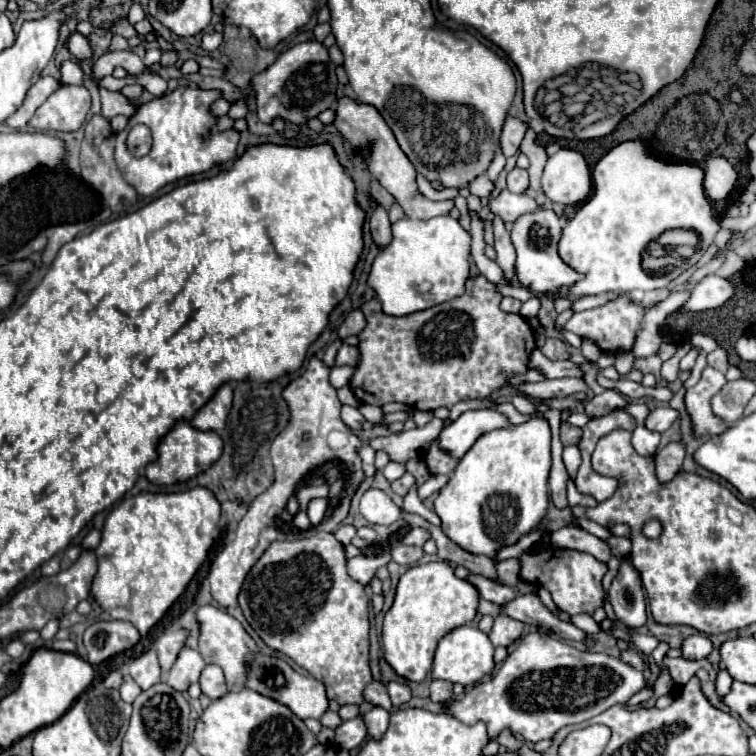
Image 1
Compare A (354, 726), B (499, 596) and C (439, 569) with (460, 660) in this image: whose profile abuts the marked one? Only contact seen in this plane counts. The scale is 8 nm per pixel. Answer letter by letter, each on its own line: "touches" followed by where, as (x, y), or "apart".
A: apart
B: apart
C: touches (441, 638)

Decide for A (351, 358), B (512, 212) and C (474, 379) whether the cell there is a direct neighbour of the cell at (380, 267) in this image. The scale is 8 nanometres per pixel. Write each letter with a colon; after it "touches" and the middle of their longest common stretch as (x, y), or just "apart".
A: apart
B: apart
C: touches (418, 310)

